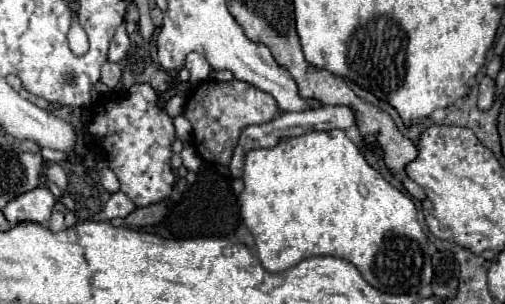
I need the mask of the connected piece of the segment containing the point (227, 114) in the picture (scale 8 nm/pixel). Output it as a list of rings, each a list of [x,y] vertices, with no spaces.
[[[205,80],[203,84],[197,86],[183,112],[183,116],[193,126],[195,146],[199,148],[201,156],[209,162],[219,162],[223,166],[229,164],[241,130],[249,124],[271,122],[275,114],[277,114],[275,98],[243,80],[231,80],[231,82]]]

